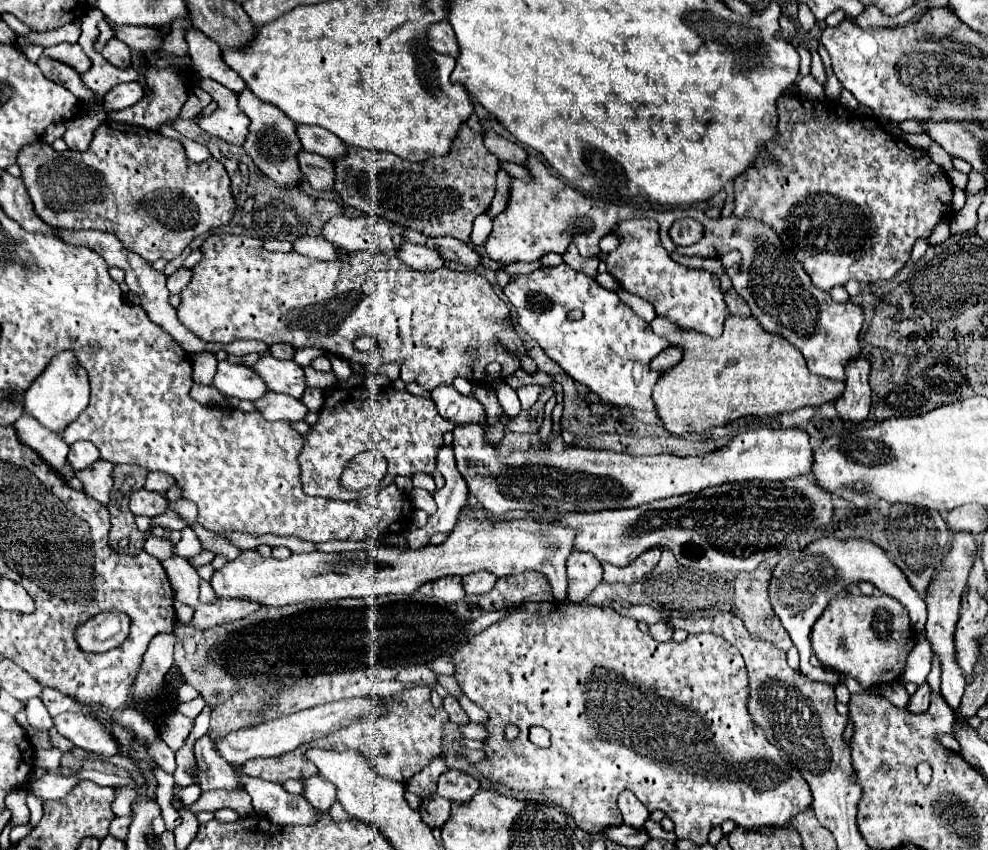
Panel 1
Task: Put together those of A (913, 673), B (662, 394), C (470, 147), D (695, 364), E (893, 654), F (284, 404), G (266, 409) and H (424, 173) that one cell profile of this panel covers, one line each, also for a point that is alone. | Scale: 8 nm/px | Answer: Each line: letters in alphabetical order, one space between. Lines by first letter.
A
B D
C H
E
F G

